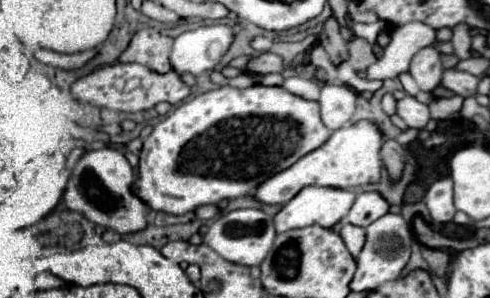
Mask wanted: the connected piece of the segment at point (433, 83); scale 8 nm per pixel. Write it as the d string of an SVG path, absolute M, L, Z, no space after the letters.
M424 47L414 55L410 75L416 79L422 91L434 91L442 81L442 73L444 67L440 61L440 53L434 47Z

